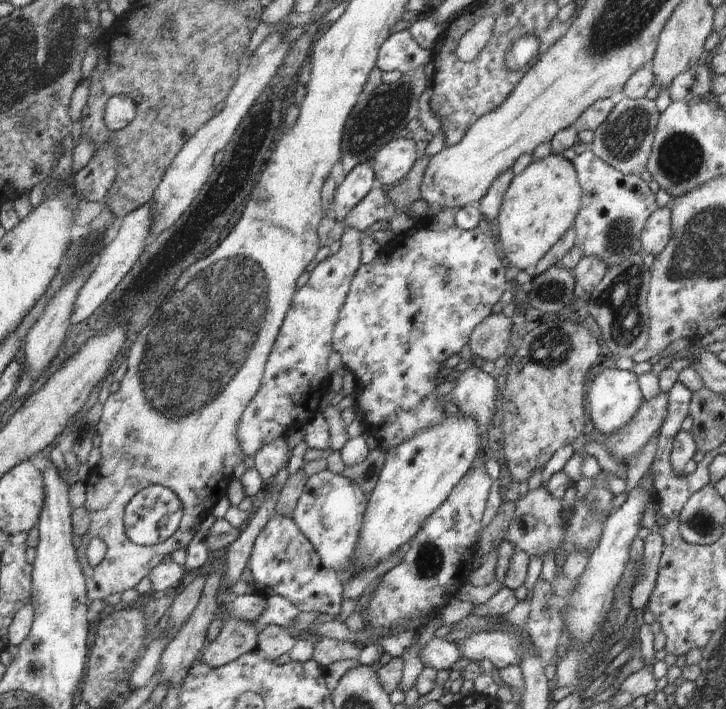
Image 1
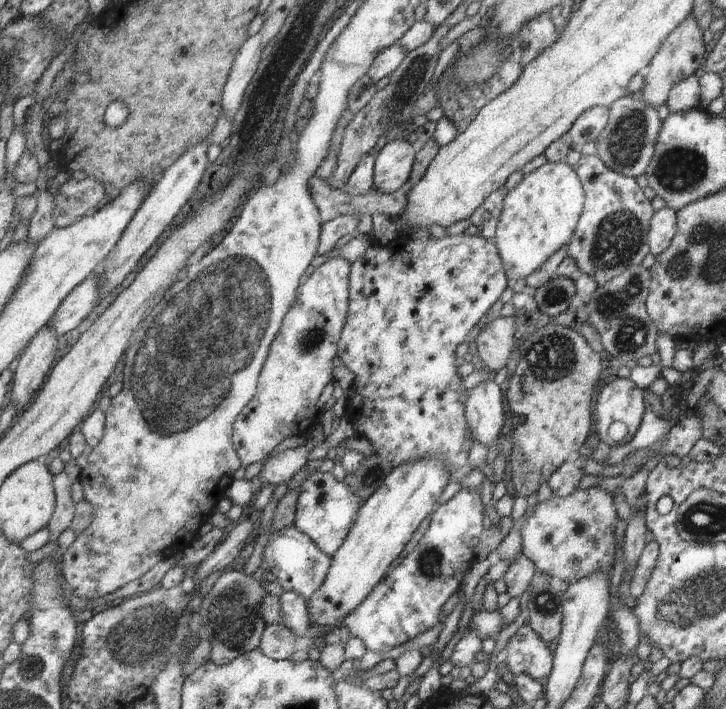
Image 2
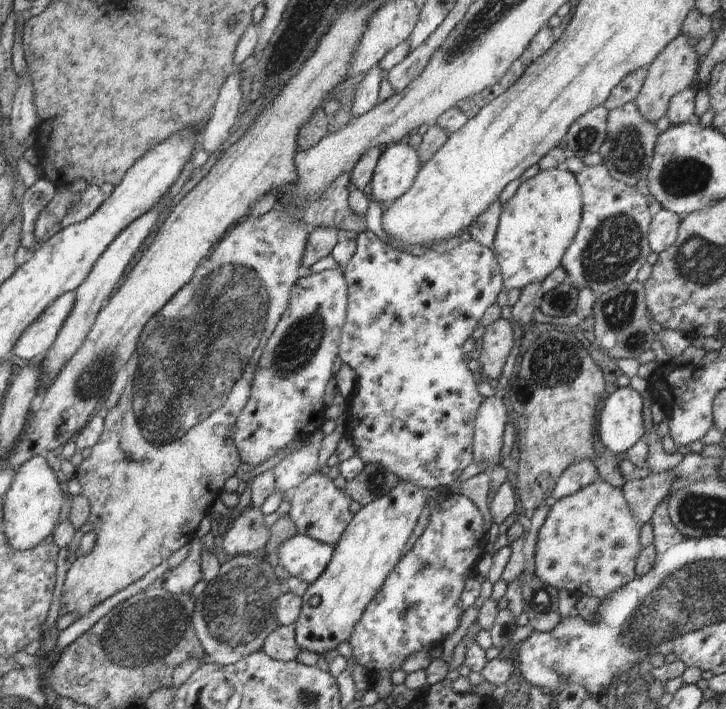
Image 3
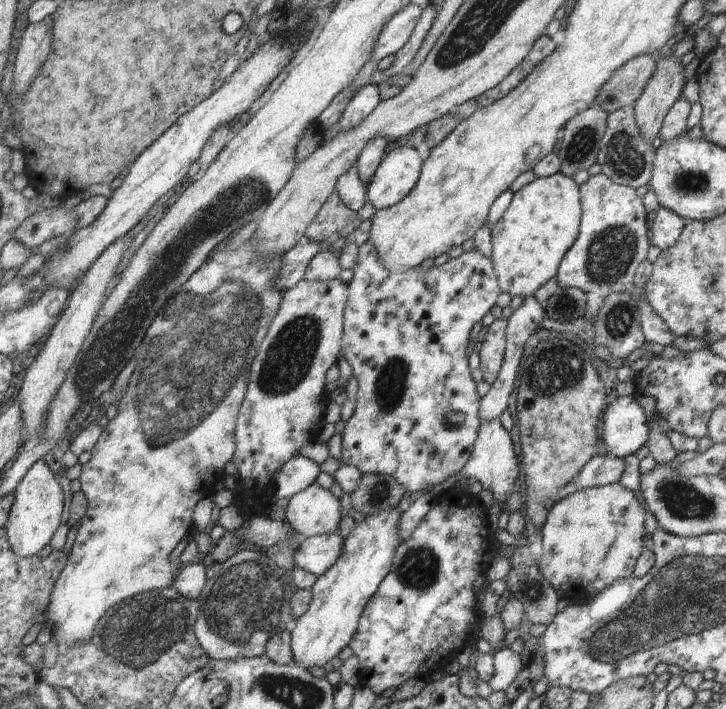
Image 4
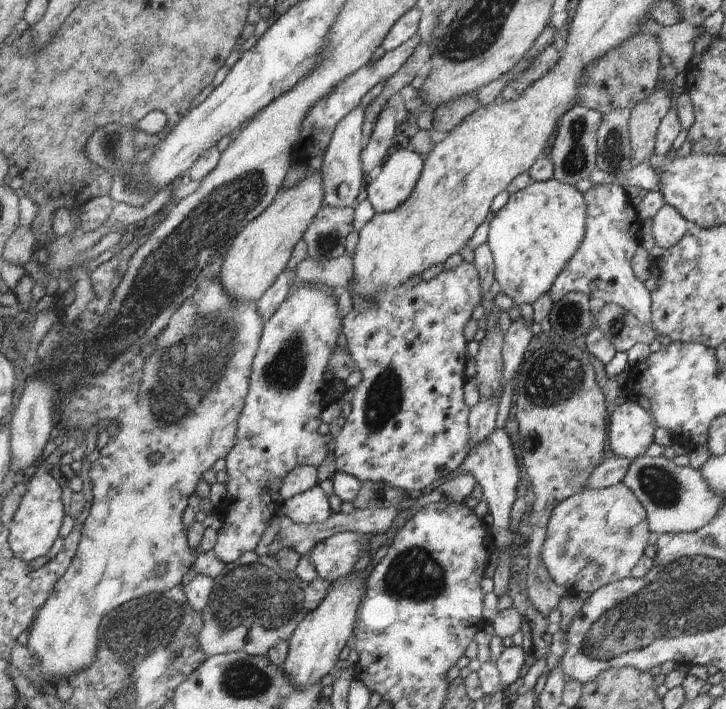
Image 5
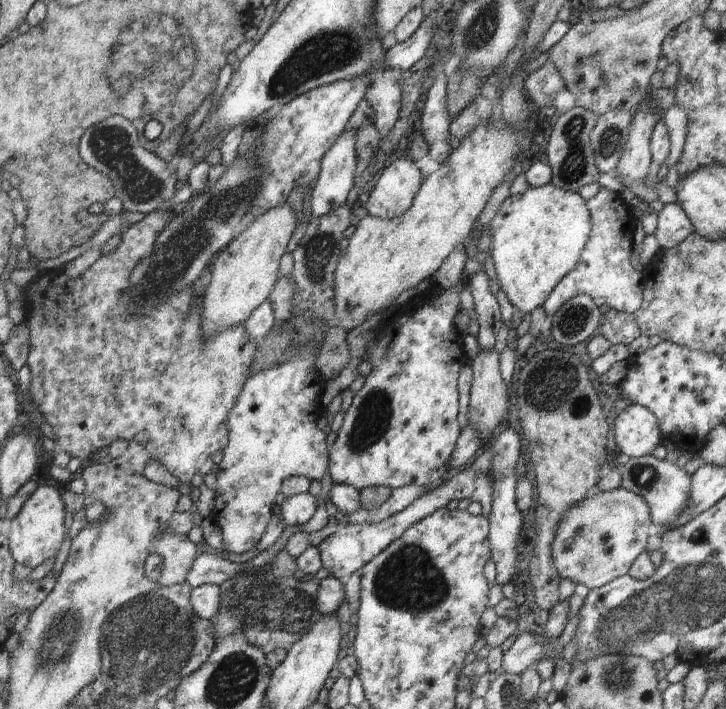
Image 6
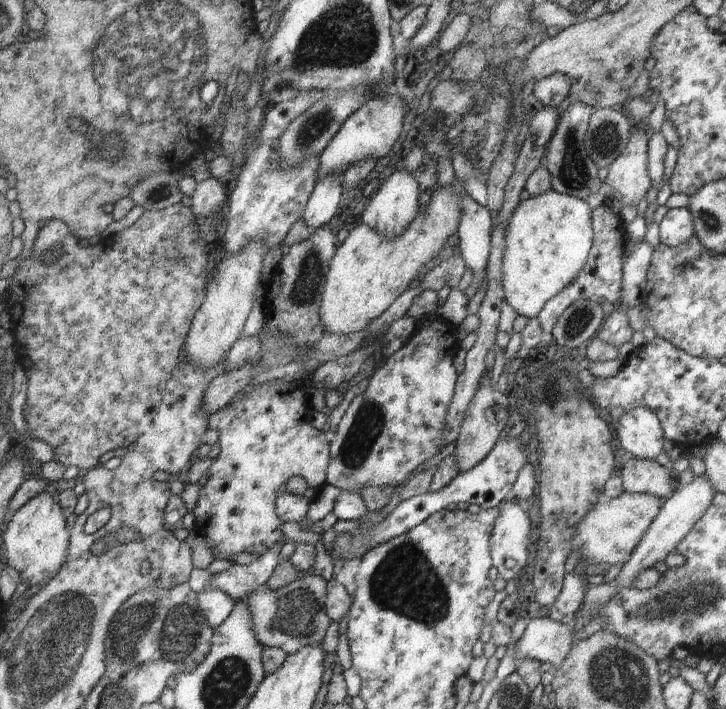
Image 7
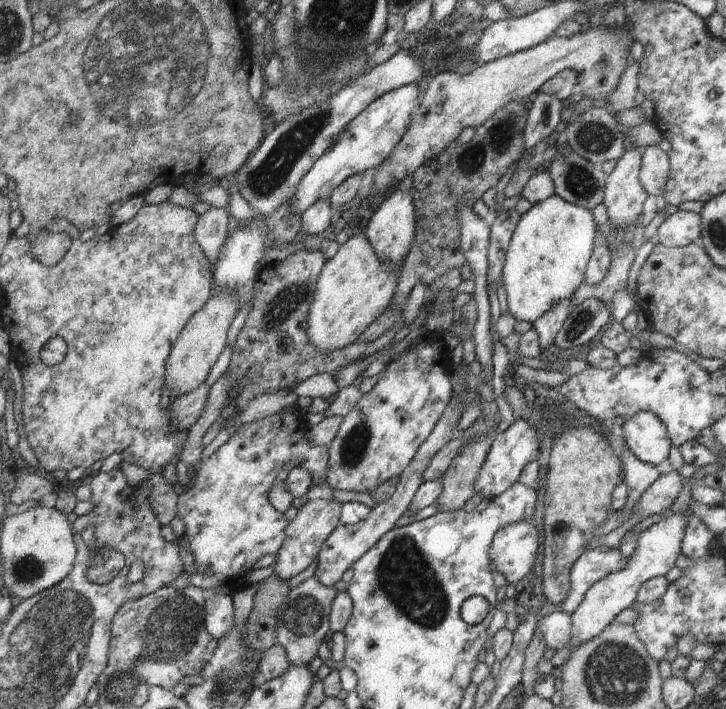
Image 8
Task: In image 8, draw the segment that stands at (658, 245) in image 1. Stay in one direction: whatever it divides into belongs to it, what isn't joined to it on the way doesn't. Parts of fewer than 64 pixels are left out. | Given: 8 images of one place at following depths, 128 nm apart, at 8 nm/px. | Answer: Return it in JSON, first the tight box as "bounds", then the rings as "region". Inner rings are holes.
{"bounds":[656,209,702,247],"region":[[[678,209],[661,222],[656,243],[667,247],[683,247],[697,243],[702,232],[702,218],[699,214]]]}

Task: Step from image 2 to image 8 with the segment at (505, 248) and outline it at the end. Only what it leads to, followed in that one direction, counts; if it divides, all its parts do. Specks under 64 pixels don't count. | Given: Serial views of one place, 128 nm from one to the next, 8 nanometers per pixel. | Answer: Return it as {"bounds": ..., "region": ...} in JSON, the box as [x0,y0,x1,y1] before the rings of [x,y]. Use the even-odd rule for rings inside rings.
{"bounds":[504,196,597,324],"region":[[[550,196],[548,200],[534,204],[520,217],[506,252],[504,262],[504,288],[510,314],[518,320],[534,324],[558,302],[568,300],[584,283],[597,226],[592,212]]]}

